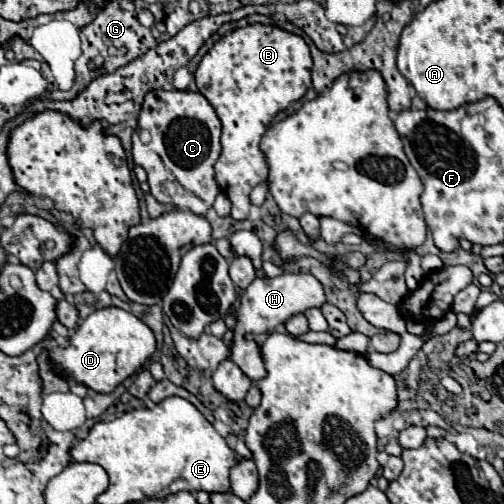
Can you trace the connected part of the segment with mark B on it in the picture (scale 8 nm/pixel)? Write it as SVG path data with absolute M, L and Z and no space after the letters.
M247 25L241 29L235 29L233 33L221 37L213 49L203 57L201 65L195 71L195 81L199 91L205 95L205 99L213 105L221 125L223 125L223 133L221 133L221 157L215 163L215 179L221 187L221 191L231 199L233 203L233 219L241 221L247 219L251 203L249 203L249 193L255 185L263 183L267 179L269 167L265 165L265 157L261 157L261 149L259 149L259 141L265 133L265 129L269 127L271 119L287 109L293 101L299 101L305 91L311 87L311 53L307 43L293 33L287 33L279 27L265 27L265 25Z

